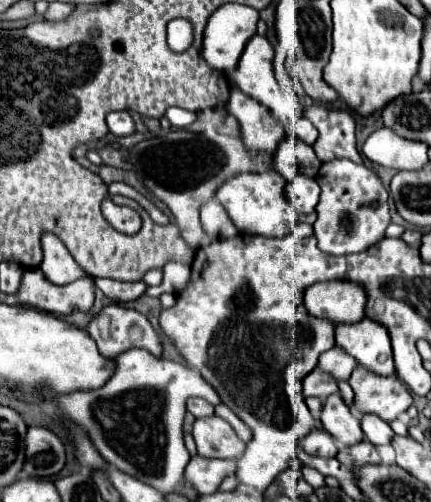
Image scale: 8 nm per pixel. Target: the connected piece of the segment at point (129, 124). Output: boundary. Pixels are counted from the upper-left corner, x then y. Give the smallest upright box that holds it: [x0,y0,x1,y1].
[106,111,135,137]

